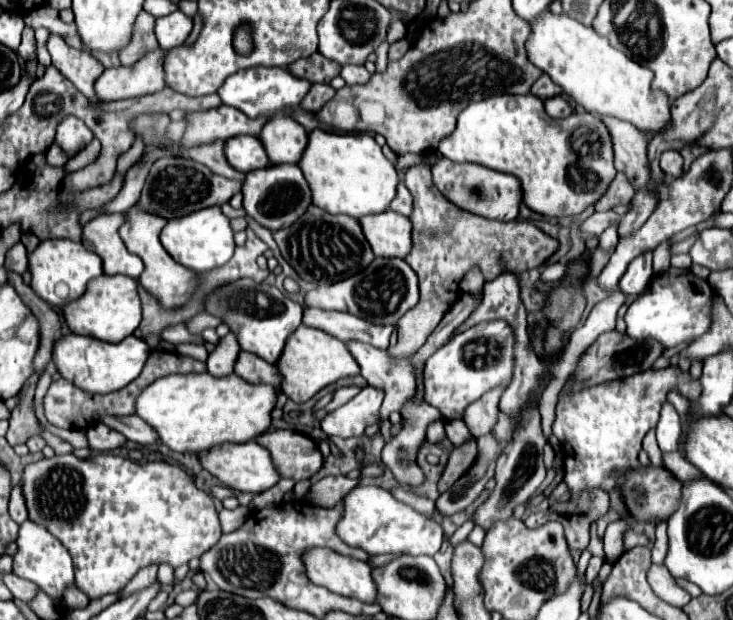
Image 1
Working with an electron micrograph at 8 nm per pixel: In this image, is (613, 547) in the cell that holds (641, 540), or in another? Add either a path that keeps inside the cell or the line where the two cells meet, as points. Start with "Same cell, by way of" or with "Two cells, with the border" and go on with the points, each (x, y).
Two cells, with the border (625, 550), (624, 535), (625, 531), (627, 531), (629, 528)

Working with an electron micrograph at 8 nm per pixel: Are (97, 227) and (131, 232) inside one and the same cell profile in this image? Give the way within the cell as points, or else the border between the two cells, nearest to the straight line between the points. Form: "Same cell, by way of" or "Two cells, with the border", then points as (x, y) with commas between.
Two cells, with the border (123, 213), (125, 220), (119, 229), (120, 236), (126, 248), (132, 254), (139, 256), (144, 263), (144, 271), (140, 274), (138, 281)

